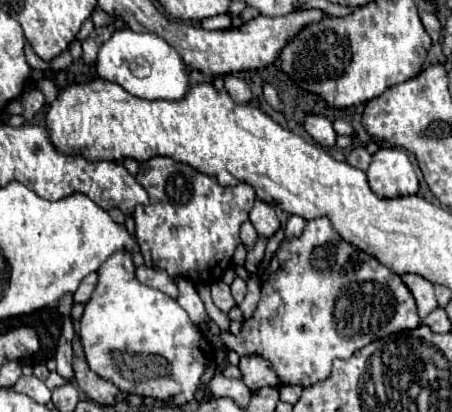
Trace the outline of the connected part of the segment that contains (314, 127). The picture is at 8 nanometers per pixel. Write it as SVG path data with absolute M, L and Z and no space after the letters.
M307 116L305 130L311 134L315 142L319 142L325 148L335 148L337 132L333 130L333 124L323 116Z

